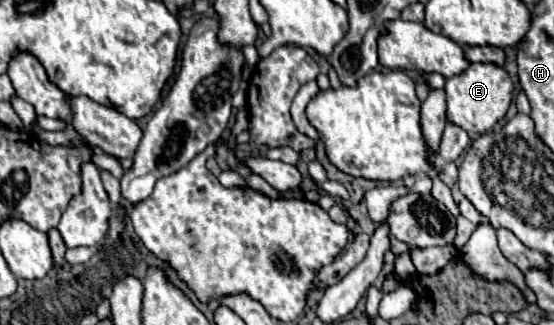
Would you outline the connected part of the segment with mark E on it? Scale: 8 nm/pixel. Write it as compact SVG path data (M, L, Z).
M472 63L466 73L446 79L446 119L466 133L490 131L508 111L512 103L512 81L508 73L492 63Z

